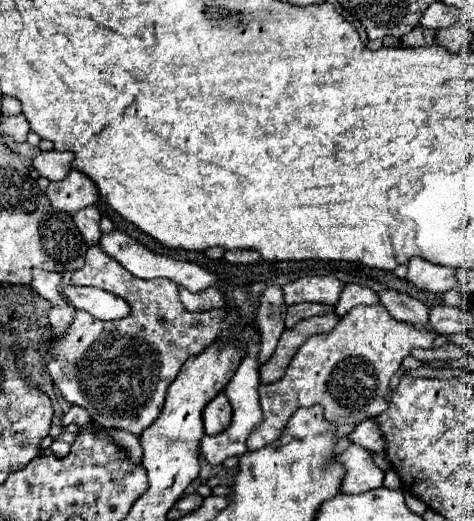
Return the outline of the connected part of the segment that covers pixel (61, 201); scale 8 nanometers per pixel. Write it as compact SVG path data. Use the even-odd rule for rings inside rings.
M72 170L64 180L50 182L46 196L56 210L74 214L98 202L98 188L92 180L88 180L88 176L78 170Z

